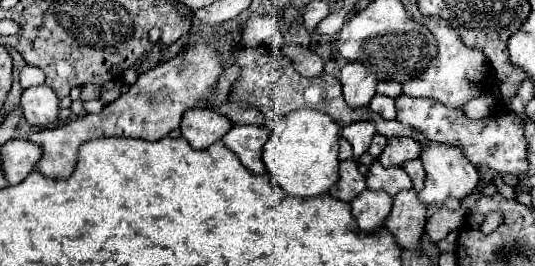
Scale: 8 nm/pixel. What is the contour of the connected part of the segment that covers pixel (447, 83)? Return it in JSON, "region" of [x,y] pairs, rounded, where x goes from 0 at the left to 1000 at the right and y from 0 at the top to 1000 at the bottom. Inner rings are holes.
{"region":[[[791,64],[787,86],[813,132],[821,207],[813,229],[806,229],[806,244],[783,289],[776,289],[753,320],[753,350],[764,365],[802,365],[802,372],[824,380],[839,402],[865,402],[877,372],[884,372],[907,342],[903,282],[907,282],[907,267],[914,267],[914,229],[899,192],[869,177],[858,154],[858,132],[839,102],[839,86],[832,71]]]}

